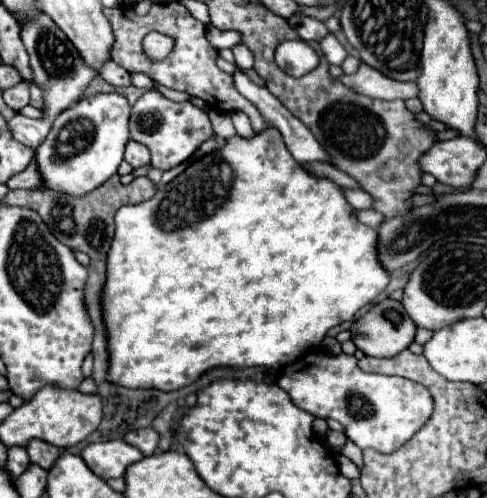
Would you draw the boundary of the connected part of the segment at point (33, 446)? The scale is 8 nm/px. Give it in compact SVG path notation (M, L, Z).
M34 438L34 440L30 440L30 442L28 442L26 452L28 452L28 456L30 456L30 462L40 464L42 468L46 468L46 470L48 470L48 468L52 466L52 462L60 456L60 452L62 452L62 450L58 450L56 446L50 446L48 442L42 442L42 440Z

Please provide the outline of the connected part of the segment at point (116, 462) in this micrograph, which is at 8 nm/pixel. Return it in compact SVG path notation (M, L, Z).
M108 440L108 442L88 444L82 452L82 458L94 474L108 480L124 476L126 468L142 458L142 452L126 444L124 440Z

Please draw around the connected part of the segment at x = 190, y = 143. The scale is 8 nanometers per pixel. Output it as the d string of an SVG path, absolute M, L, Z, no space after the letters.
M148 90L134 106L130 116L130 138L148 146L152 154L152 166L160 170L170 170L190 158L190 154L206 140L210 138L212 126L208 120L208 114L200 108L196 108L190 102L178 104L168 98L164 98L158 90Z

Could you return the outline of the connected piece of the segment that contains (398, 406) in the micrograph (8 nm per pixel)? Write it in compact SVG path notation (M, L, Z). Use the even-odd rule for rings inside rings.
M322 350L310 352L284 368L278 386L286 390L296 406L314 416L328 416L344 426L344 434L358 448L394 452L410 440L432 416L434 398L418 382L400 376L368 374L358 370L354 356L330 356Z

